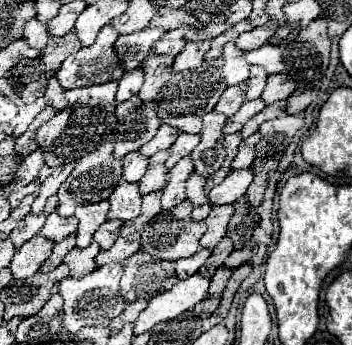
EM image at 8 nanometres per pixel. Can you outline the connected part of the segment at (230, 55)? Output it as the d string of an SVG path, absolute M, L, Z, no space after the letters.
M228 42L222 50L222 60L224 60L224 66L222 66L222 78L228 86L234 86L234 84L240 84L248 78L248 62L244 62L242 58L242 50L236 48L234 42Z

